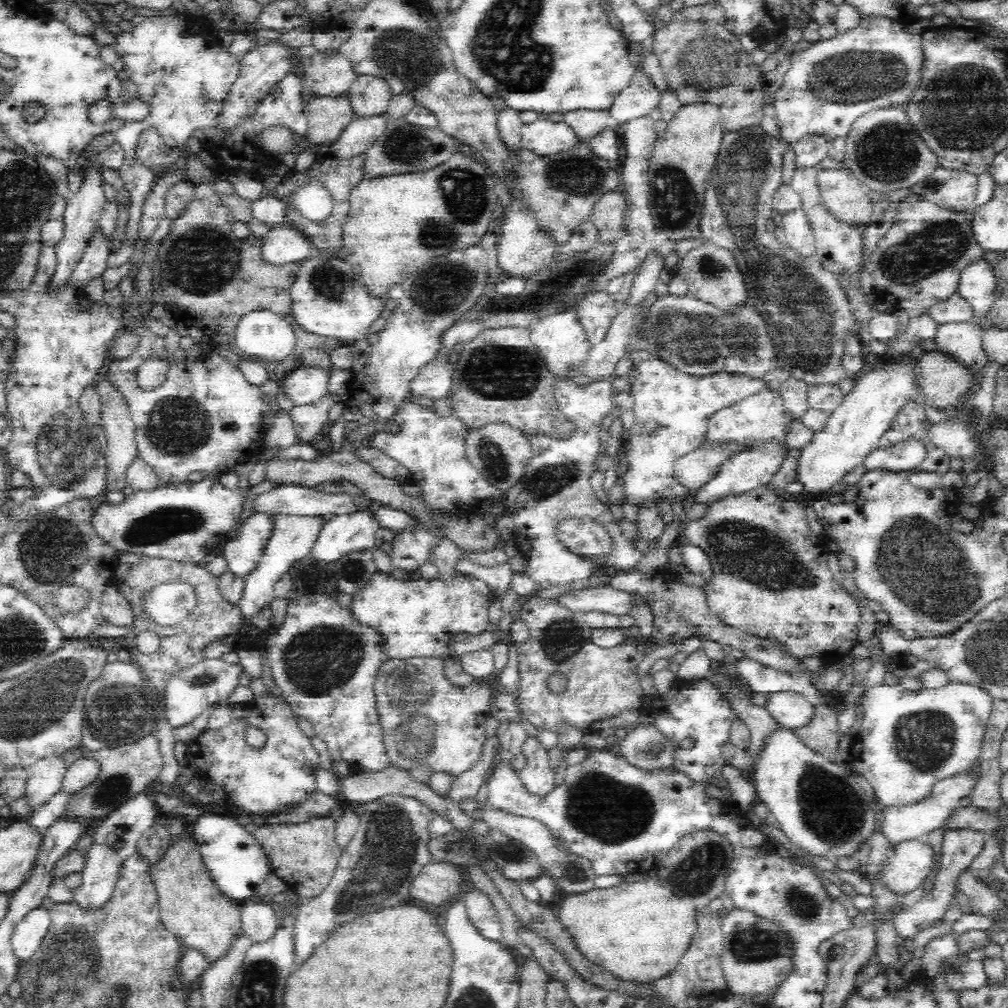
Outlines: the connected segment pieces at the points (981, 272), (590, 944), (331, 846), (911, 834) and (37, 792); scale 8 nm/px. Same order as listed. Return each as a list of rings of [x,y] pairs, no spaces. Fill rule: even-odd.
[[[985,258],[975,260],[962,272],[957,293],[972,307],[974,314],[986,315],[995,301],[996,278]]]
[[[648,879],[622,882],[612,888],[594,888],[577,895],[567,894],[562,898],[558,922],[571,936],[575,950],[587,962],[610,972],[620,981],[654,983],[678,967],[694,934],[697,912],[691,897],[678,898],[667,886],[657,880]]]
[[[331,817],[312,818],[312,820],[306,820],[300,824],[274,823],[262,825],[256,830],[252,830],[252,834],[262,850],[268,855],[272,872],[284,879],[289,888],[296,892],[298,896],[297,906],[302,901],[318,896],[328,886],[343,852],[343,849],[339,848],[335,842],[335,821]]]
[[[979,770],[962,772],[956,776],[941,780],[933,786],[928,797],[917,805],[891,806],[880,808],[879,829],[888,837],[891,843],[899,843],[905,840],[925,839],[932,830],[943,828],[950,814],[960,807],[960,800],[969,796],[977,781]]]
[[[49,754],[46,758],[36,762],[27,772],[26,794],[30,799],[32,811],[35,811],[43,802],[48,802],[59,793],[61,782],[67,771],[61,754]]]

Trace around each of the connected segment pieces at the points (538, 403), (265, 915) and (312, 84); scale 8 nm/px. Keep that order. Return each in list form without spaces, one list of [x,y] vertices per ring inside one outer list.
[[[524,327],[480,332],[455,357],[453,384],[449,392],[453,415],[461,418],[471,429],[506,423],[525,434],[566,437],[573,426],[554,397],[558,377],[544,366],[544,360],[538,354],[530,340],[530,330]]]
[[[267,901],[240,903],[241,930],[253,942],[269,941],[274,936],[279,919],[274,914],[272,904]]]
[[[340,52],[331,55],[316,53],[310,58],[302,57],[301,62],[304,65],[304,88],[310,96],[342,96],[357,78],[350,59]]]

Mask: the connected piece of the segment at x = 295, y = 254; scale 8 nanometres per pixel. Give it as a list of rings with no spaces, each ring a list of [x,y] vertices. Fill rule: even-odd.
[[[290,224],[270,228],[262,237],[262,257],[276,266],[300,262],[315,252],[310,239]]]

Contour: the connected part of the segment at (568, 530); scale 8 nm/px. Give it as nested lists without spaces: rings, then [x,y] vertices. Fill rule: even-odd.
[[[588,519],[562,522],[557,529],[557,538],[562,547],[591,560],[598,560],[614,548],[606,529]]]

